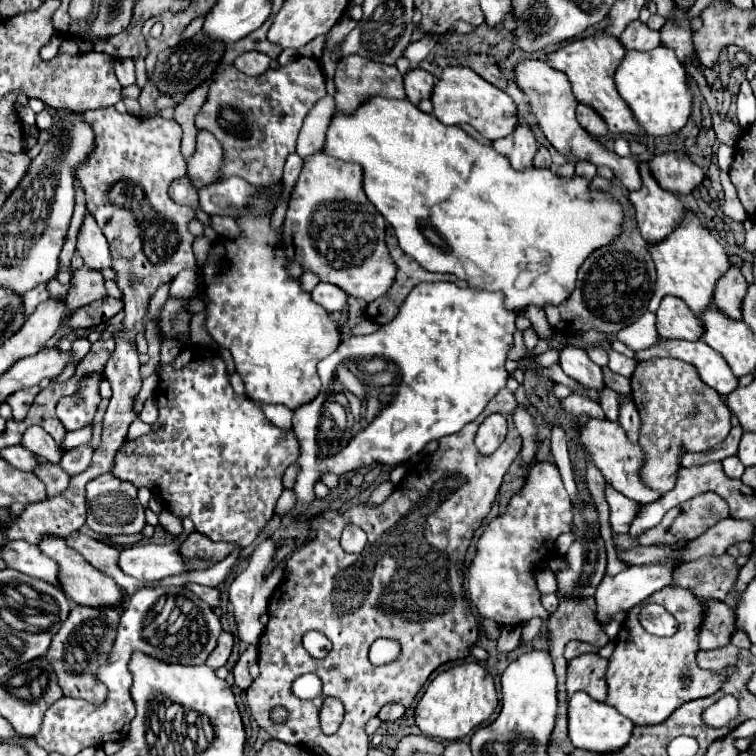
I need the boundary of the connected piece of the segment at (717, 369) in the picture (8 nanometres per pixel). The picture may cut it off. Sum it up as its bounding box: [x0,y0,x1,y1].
[636,338,738,396]

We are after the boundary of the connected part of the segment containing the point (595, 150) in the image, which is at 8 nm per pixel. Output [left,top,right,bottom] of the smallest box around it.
[514,60,640,190]

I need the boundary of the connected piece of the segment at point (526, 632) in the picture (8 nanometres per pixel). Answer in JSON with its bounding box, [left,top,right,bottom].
[522,618,542,644]

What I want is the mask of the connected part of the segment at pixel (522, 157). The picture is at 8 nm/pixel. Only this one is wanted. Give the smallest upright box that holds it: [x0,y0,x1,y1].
[508,124,538,172]

